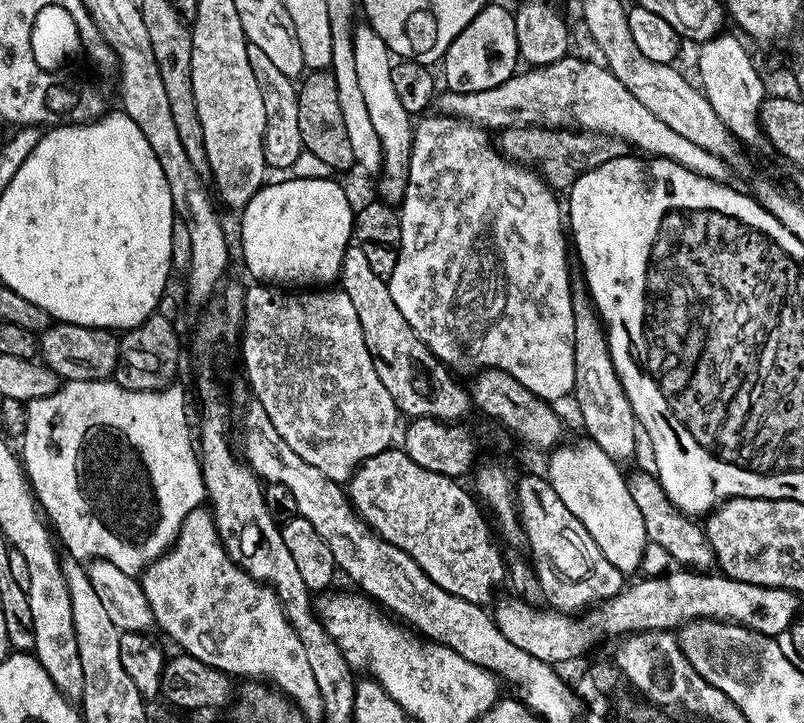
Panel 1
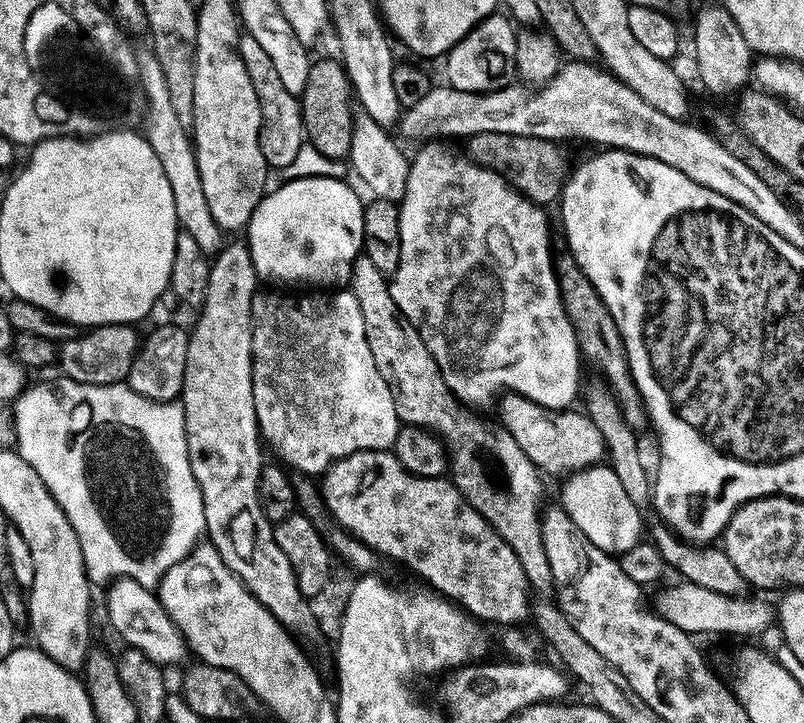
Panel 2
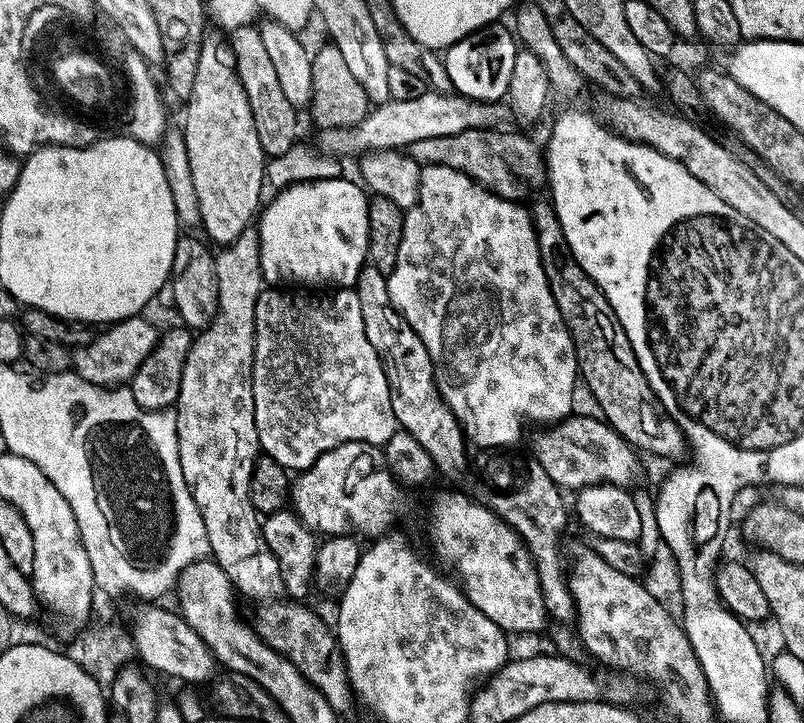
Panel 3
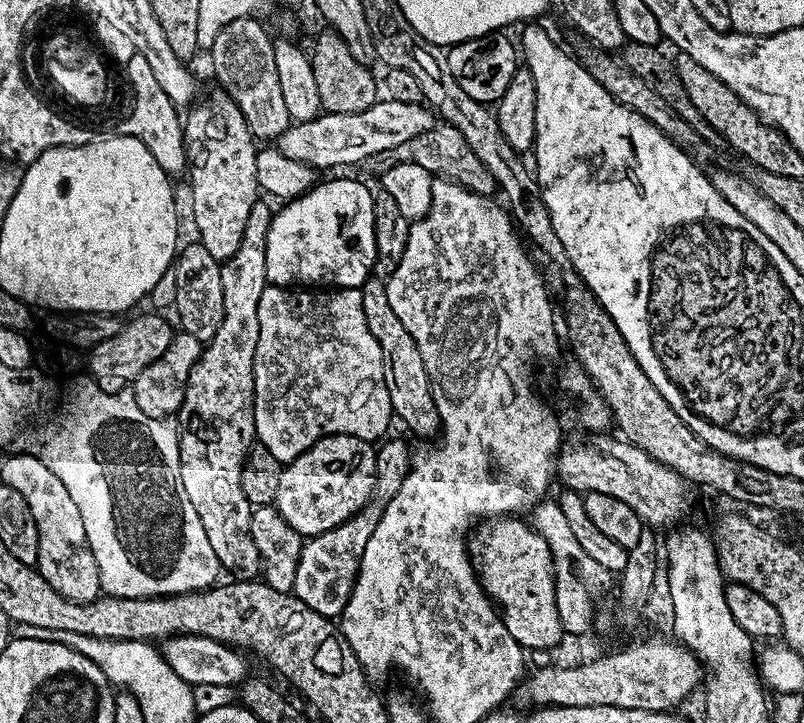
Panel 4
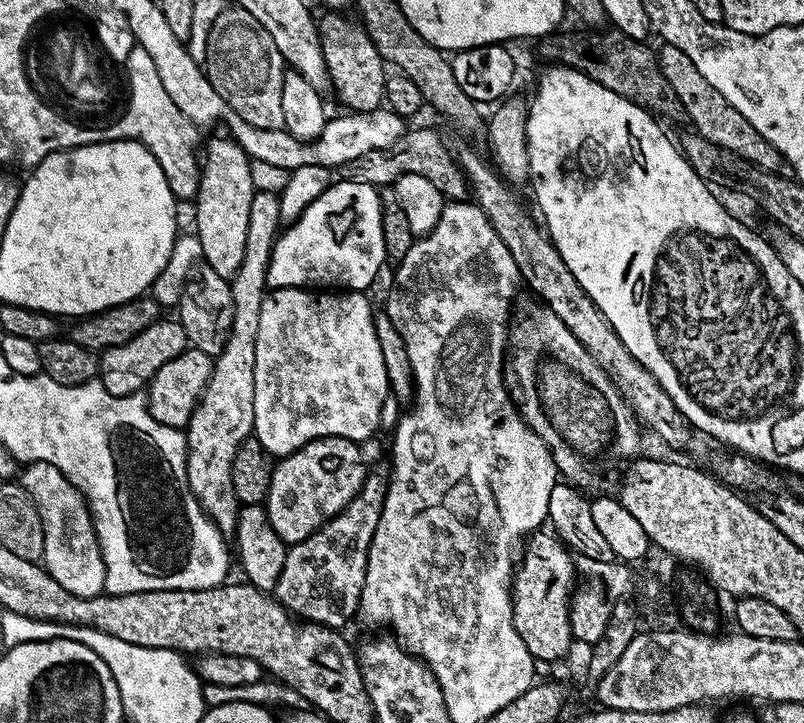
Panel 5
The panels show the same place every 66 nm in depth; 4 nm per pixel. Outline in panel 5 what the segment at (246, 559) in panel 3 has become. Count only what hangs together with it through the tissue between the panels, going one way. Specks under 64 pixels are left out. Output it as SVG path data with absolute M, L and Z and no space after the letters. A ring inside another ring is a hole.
M257 190L251 199L242 265L230 281L234 298L234 322L226 338L226 346L215 357L210 382L206 382L186 429L188 485L205 514L223 534L235 533L236 519L240 517L242 507L235 496L234 483L231 482L231 467L234 466L239 447L253 435L254 346L258 338L258 314L262 314L262 302L269 287L269 258L272 257L272 248L282 226L279 202L279 195L270 191Z

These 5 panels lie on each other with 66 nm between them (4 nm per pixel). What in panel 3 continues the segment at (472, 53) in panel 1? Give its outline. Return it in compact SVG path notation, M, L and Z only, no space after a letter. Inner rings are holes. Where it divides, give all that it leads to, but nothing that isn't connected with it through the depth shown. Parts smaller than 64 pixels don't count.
M497 22L472 32L445 51L442 59L455 93L488 103L501 101L507 95L517 58L518 42L515 42L511 32L502 25L503 23Z

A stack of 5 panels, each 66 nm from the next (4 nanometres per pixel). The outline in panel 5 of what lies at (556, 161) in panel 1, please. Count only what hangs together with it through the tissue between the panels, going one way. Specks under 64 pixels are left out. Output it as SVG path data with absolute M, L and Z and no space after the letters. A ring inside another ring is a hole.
M432 128L405 131L404 136L394 142L394 146L370 150L360 158L341 164L338 169L340 180L373 186L395 185L396 180L402 178L402 174L422 174L422 178L430 178L430 182L434 182L434 186L438 186L438 190L448 198L460 198L466 192L466 177L460 170L457 157Z

